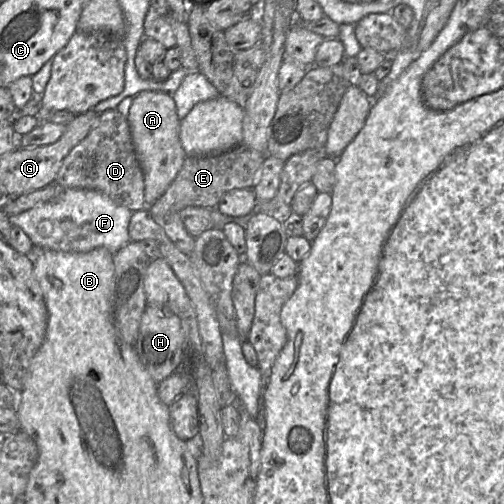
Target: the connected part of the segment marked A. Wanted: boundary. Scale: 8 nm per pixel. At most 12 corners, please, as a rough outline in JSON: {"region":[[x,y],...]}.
{"region":[[141,91],[126,117],[151,205],[187,157],[173,97]]}

